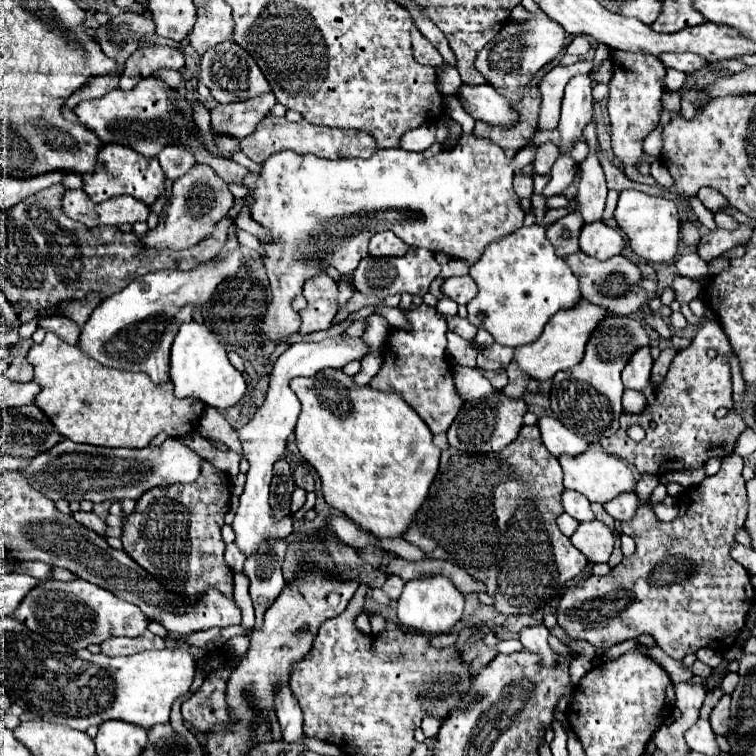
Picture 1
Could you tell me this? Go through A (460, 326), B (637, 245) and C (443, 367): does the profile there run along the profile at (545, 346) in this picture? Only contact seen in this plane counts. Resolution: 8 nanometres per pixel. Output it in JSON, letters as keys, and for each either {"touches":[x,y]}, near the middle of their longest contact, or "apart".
{"A":"apart","B":"apart","C":"apart"}

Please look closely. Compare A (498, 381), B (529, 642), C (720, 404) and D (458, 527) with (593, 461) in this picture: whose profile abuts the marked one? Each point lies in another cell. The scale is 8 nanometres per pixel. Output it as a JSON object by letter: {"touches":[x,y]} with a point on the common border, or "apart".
{"A":"apart","B":"apart","C":{"touches":[617,457]},"D":{"touches":[561,471]}}

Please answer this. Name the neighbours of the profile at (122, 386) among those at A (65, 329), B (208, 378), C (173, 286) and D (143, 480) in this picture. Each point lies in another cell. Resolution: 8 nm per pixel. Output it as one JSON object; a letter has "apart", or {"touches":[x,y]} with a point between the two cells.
{"A":{"touches":[61,338]},"B":{"touches":[174,393]},"C":{"touches":[119,368]},"D":{"touches":[104,446]}}

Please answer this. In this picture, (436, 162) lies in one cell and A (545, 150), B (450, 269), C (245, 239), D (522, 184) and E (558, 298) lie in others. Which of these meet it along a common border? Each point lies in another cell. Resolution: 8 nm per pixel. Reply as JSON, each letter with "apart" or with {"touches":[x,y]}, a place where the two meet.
{"A":{"touches":[535,154]},"B":{"touches":[460,261]},"C":{"touches":[262,248]},"D":{"touches":[513,186]},"E":{"touches":[493,242]}}

